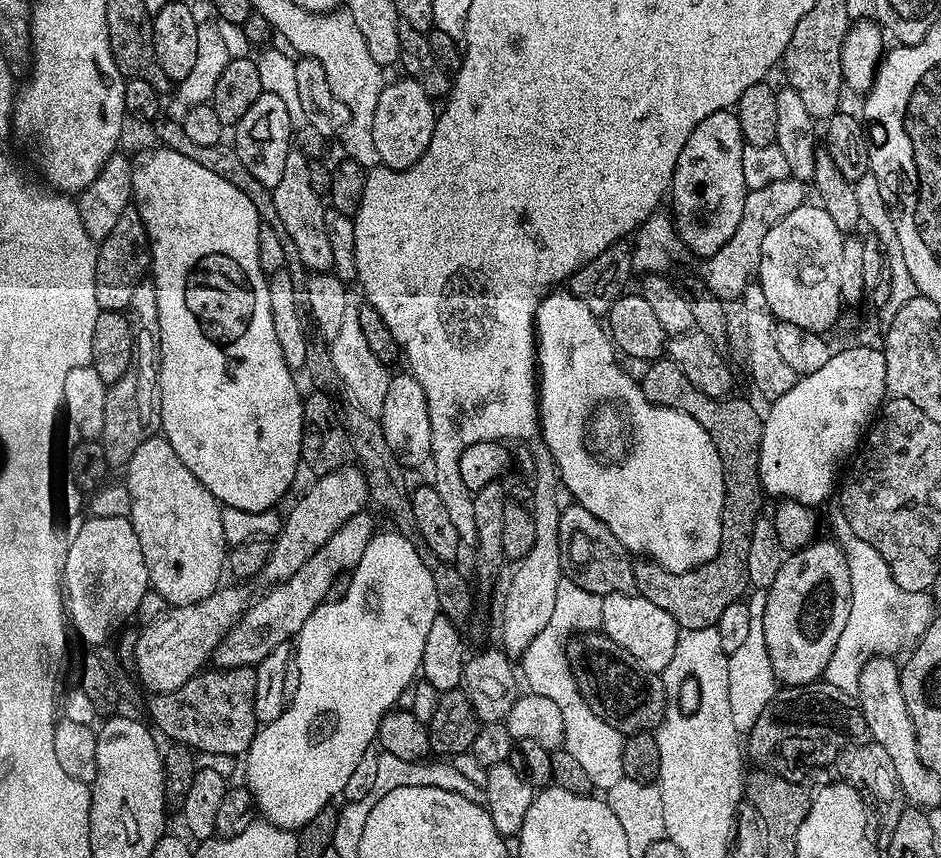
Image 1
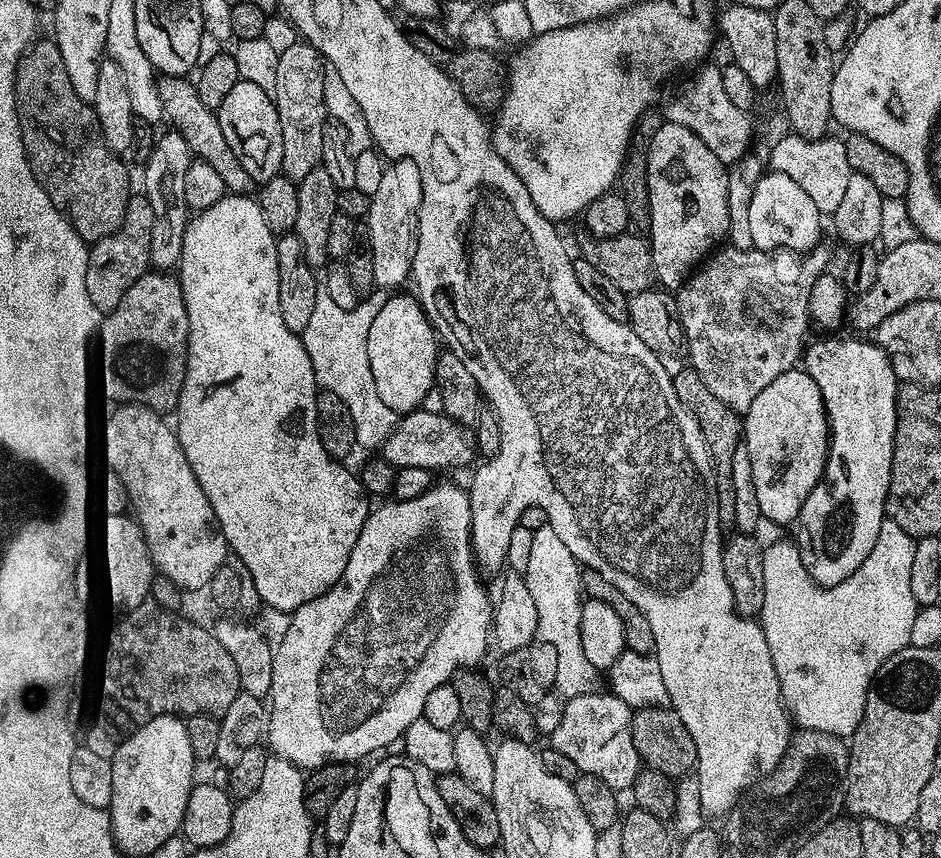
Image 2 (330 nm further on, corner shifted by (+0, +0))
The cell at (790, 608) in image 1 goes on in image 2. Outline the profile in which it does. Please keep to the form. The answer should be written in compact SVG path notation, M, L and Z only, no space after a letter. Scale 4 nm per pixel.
M868 338L856 339L860 340L816 340L813 344L811 341L802 352L803 371L808 372L810 378L814 378L814 382L819 386L820 393L824 399L824 409L828 412L828 461L824 467L823 480L817 482L814 486L814 490L810 490L810 498L806 498L806 502L798 514L794 525L794 531L796 531L796 533L794 533L794 539L800 551L802 566L806 566L806 570L812 575L812 579L815 580L817 584L823 584L825 588L833 588L838 582L848 580L850 574L854 574L854 570L858 570L858 566L862 562L866 562L870 550L874 550L874 542L878 542L878 534L882 530L882 524L886 519L884 503L886 502L886 494L888 493L888 479L890 478L892 455L894 454L896 390L898 381L892 369L890 358L880 349L879 343L872 341L871 344Z

